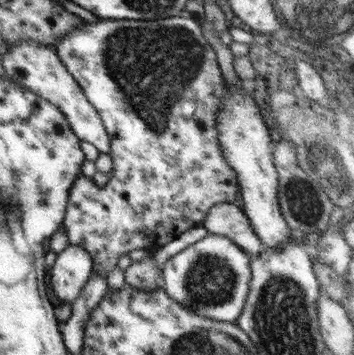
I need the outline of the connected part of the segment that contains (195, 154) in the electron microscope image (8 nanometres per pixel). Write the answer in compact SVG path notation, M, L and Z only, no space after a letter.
M174 16L159 20L106 20L100 22L83 23L81 27L73 29L70 33L63 35L54 45L54 50L62 63L67 67L70 75L78 82L84 90L84 95L88 102L92 104L99 113L103 121L105 130L110 136L110 155L113 159L113 172L108 183L102 188L98 188L93 179L81 173L72 184L69 191L68 205L65 209L63 225L66 228L69 244L76 244L83 247L93 257L94 272L104 276L114 269L119 257L134 251L134 249L155 249L178 239L178 235L202 225L205 221L209 209L219 203L233 203L238 193L239 185L234 170L222 155L222 150L218 145L218 132L216 129L216 118L219 105L226 97L226 84L220 72L220 66L216 61L216 54L212 46L208 44L201 30L201 24L193 18Z

